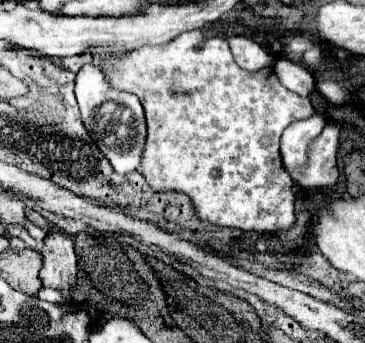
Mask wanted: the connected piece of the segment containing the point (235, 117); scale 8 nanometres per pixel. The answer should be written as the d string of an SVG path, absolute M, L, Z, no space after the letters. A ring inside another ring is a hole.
M186 31L166 45L142 45L118 57L100 55L96 63L116 91L134 93L144 107L148 139L142 157L142 175L154 191L188 195L198 219L220 227L286 231L294 225L294 191L292 179L282 167L280 135L290 123L314 113L310 99L288 91L268 67L256 73L244 71L236 65L226 39L208 39L202 31Z

